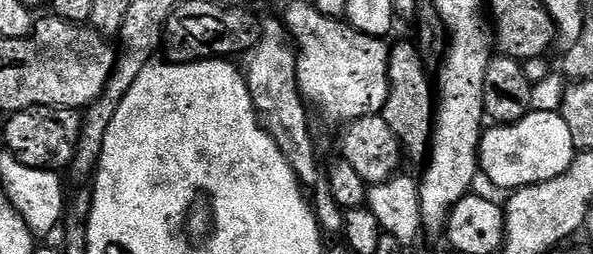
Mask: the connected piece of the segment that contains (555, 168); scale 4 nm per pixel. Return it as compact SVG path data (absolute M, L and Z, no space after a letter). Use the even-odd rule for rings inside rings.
M530 110L522 120L506 125L491 125L483 132L479 140L479 166L482 174L495 187L518 189L528 187L534 183L544 183L565 173L574 161L577 149L573 145L573 133L569 133L569 125L565 125L559 111L532 111Z

